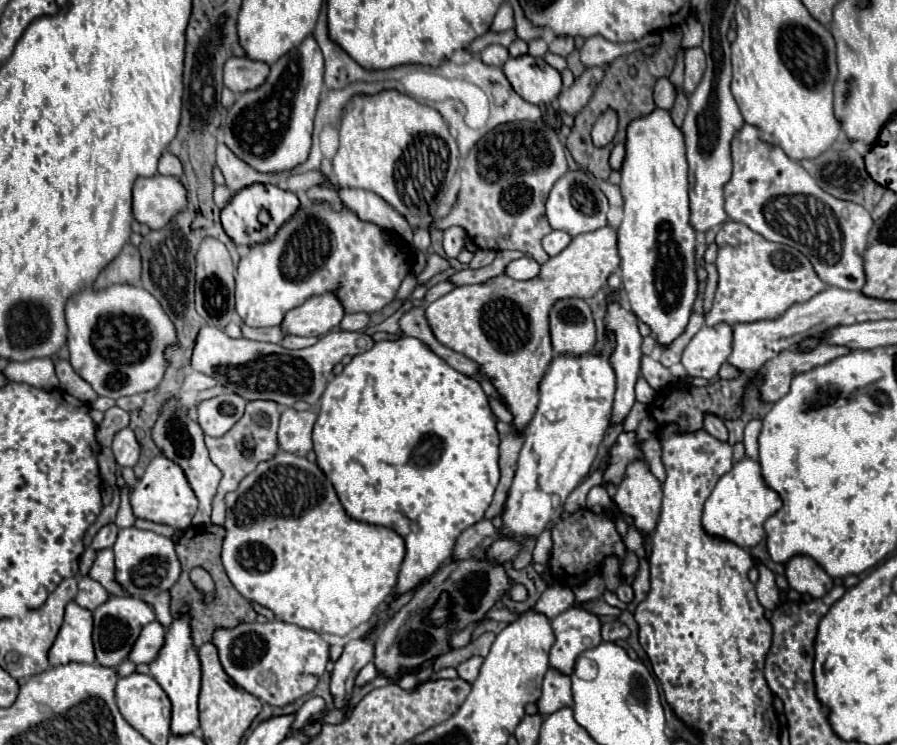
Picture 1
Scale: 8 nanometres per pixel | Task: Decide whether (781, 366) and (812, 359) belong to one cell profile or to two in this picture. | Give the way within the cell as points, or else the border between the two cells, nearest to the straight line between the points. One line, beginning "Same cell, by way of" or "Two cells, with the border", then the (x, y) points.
Same cell, by way of (781, 364)

